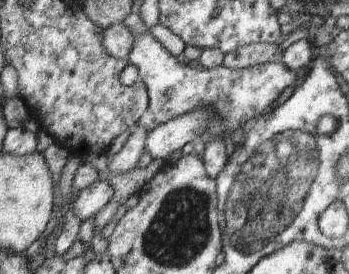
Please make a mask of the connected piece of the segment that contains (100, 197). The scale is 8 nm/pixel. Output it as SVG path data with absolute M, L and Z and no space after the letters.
M96 180L91 186L79 191L76 201L73 203L73 210L76 217L83 222L96 215L113 196L112 186L104 180Z

